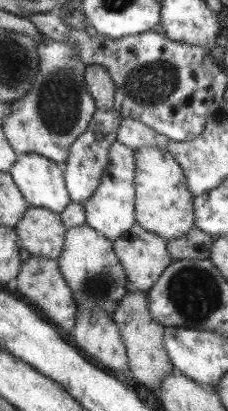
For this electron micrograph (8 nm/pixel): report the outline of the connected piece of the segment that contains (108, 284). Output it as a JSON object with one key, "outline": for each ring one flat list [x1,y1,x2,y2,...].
{"outline":[[87,224,71,228,66,233,58,266,71,289,78,310,104,310,111,318,128,293,130,285,114,252,113,243]]}

